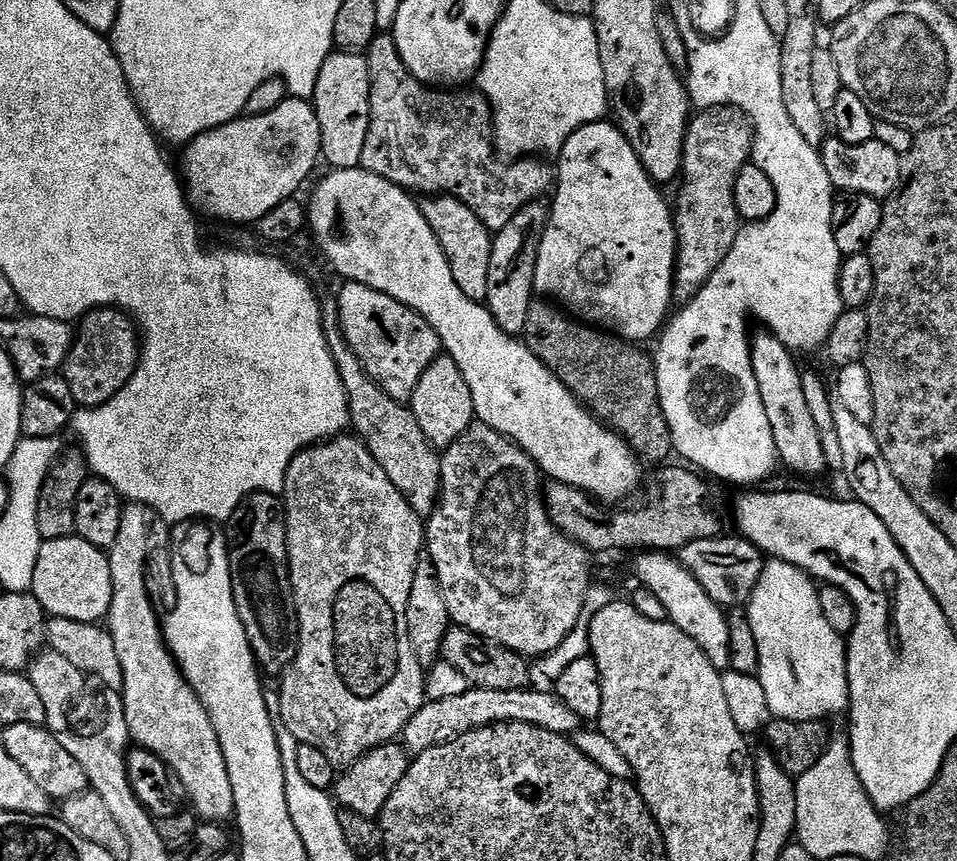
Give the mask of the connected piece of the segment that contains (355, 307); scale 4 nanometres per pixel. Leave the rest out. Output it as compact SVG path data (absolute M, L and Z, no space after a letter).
M348 282L343 286L338 311L339 329L344 333L346 342L362 362L366 374L383 392L401 402L411 401L418 378L422 378L422 374L426 374L426 366L441 355L442 345L438 334L426 318L402 306L402 302L365 284Z

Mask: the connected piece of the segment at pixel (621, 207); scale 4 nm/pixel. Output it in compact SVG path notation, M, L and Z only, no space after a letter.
M601 122L582 126L577 132L570 134L566 146L558 153L558 160L560 160L560 165L555 165L554 168L554 193L556 192L556 197L550 200L548 225L544 231L542 246L538 250L538 262L534 270L537 293L541 297L551 298L565 313L571 314L575 319L618 336L621 340L644 342L640 340L648 340L652 335L653 339L665 327L670 316L668 307L673 307L674 304L672 282L676 279L676 225L674 223L674 212L669 201L668 204L664 201L664 196L660 193L663 191L648 177L638 154L634 154L634 146L630 146L630 142L615 123Z

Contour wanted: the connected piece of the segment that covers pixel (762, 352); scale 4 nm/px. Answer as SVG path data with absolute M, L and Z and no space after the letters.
M767 330L751 337L754 378L758 382L758 394L762 394L762 407L770 418L770 430L774 430L774 446L781 465L800 476L820 476L829 471L826 454L822 454L822 438L818 438L818 426L810 414L806 402L806 390L802 390L802 368L796 365L797 357L788 347Z

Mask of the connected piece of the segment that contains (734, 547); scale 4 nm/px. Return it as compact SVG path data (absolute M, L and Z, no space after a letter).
M721 534L714 538L702 538L698 542L690 542L679 549L680 565L692 575L710 594L715 604L725 610L731 610L747 605L748 599L754 594L754 586L758 586L758 578L762 574L766 557L759 548L739 534Z

